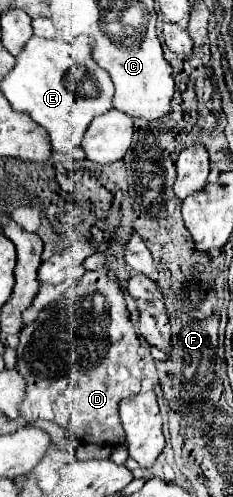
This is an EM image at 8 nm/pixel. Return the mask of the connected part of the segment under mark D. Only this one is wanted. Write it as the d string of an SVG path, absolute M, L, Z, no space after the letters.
M85 272L83 278L73 284L65 296L43 308L39 316L23 326L17 346L17 370L27 380L27 398L21 404L21 422L49 420L69 430L85 444L105 444L117 446L125 440L125 432L119 420L119 402L121 398L133 396L139 392L143 380L143 370L139 366L139 334L129 318L125 304L125 292L119 286L119 280L105 272Z

